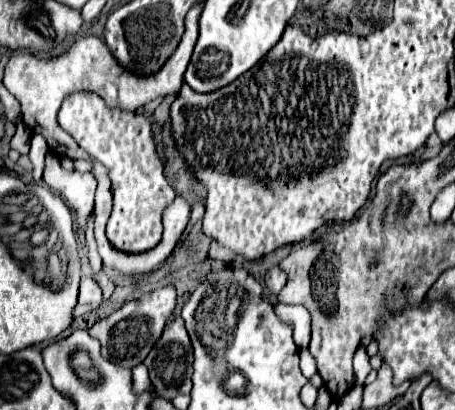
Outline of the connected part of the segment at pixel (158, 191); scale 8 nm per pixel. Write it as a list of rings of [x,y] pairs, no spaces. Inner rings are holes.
[[[75,92],[65,98],[59,110],[59,124],[91,158],[99,160],[111,176],[113,212],[107,222],[107,238],[127,252],[153,248],[163,234],[163,210],[173,202],[176,193],[164,176],[162,160],[155,154],[149,118],[141,118],[135,112],[111,110],[93,92]]]

